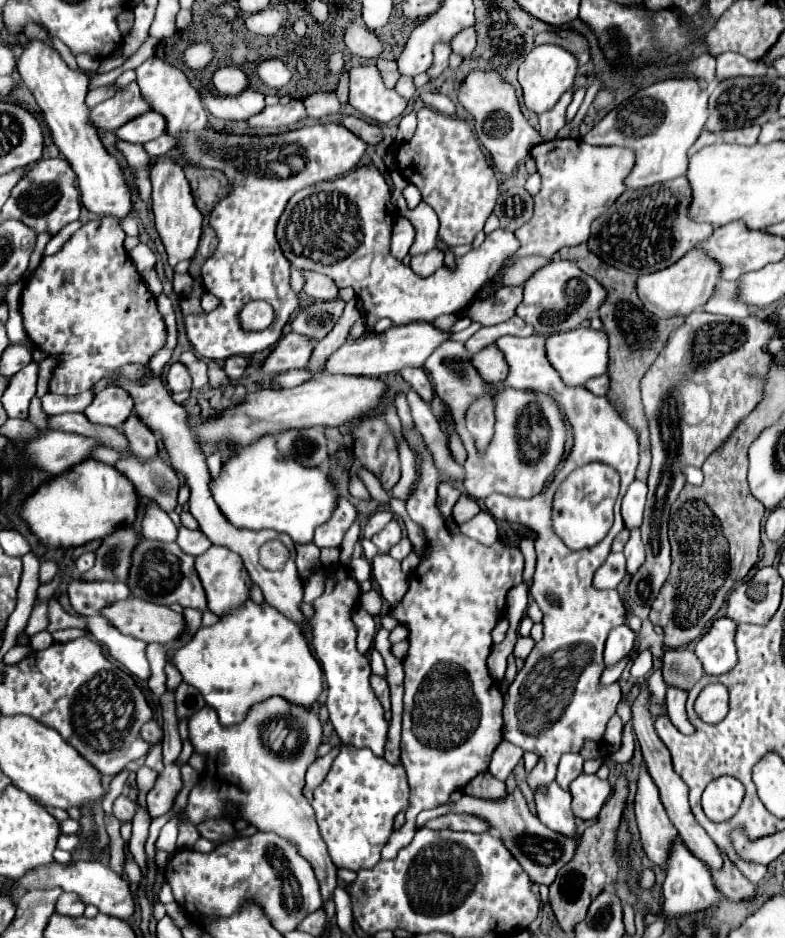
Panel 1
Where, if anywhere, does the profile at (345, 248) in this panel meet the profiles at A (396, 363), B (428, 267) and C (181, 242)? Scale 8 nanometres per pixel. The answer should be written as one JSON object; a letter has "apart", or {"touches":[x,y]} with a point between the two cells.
{"A":{"touches":[412,320]},"B":{"touches":[424,276]},"C":"apart"}

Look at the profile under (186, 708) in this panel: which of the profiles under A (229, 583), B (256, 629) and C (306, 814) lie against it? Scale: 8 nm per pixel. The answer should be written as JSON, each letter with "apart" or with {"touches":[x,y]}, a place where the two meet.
{"A":"apart","B":{"touches":[197,690]},"C":{"touches":[197,711]}}

